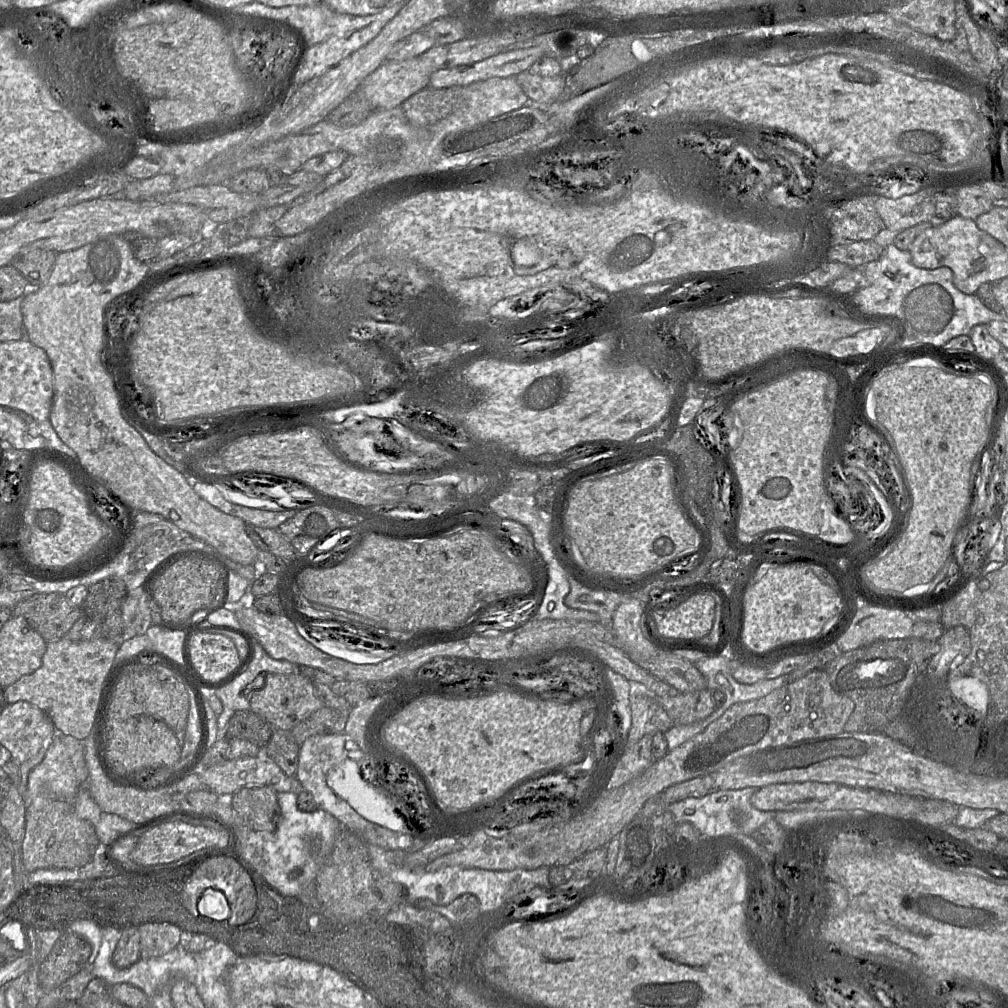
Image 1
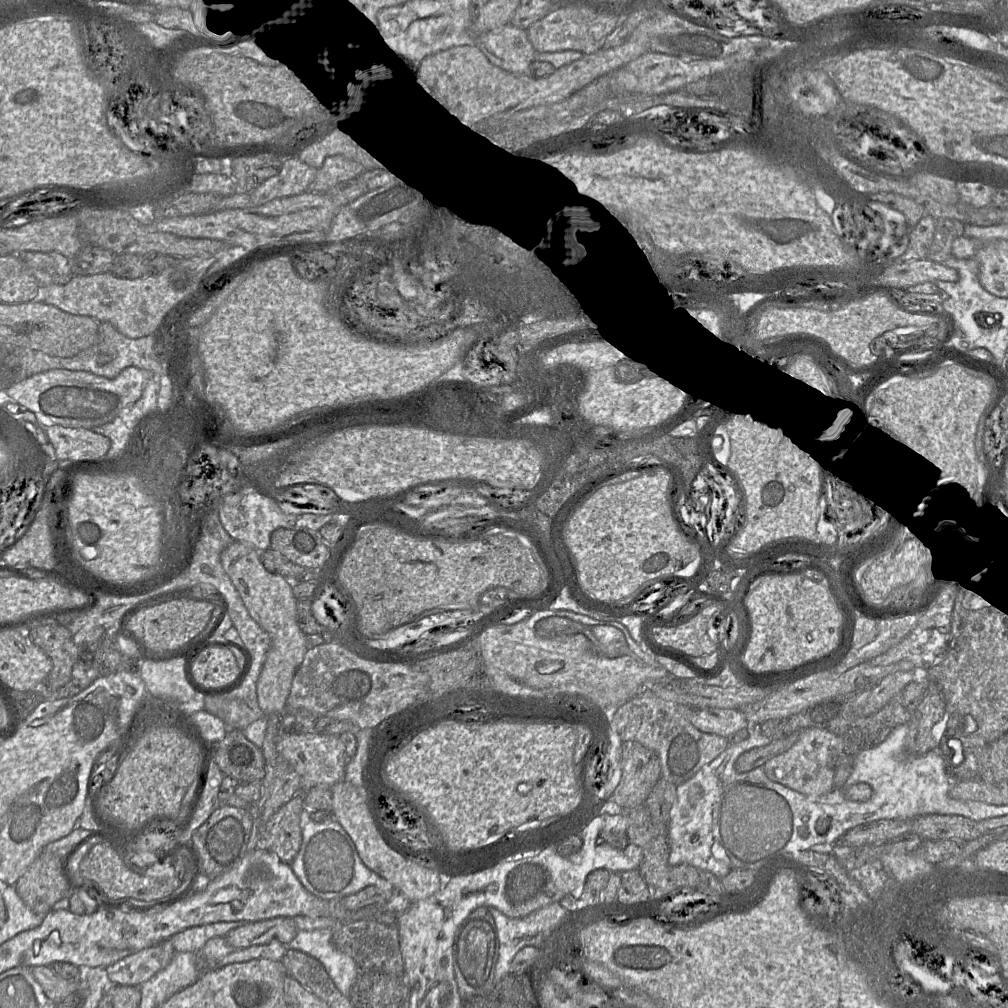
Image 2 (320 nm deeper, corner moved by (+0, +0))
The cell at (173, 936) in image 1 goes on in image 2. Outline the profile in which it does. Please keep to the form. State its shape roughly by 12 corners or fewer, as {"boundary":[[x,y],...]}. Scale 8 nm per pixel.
{"boundary":[[167,939],[108,966],[113,984],[139,986],[167,967]]}

